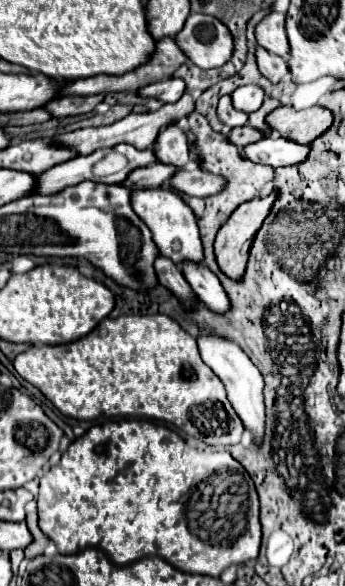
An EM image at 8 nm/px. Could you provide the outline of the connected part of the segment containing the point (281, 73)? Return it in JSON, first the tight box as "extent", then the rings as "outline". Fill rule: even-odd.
{"extent":[256,46,290,82],"outline":[[[260,46],[256,48],[256,62],[258,62],[258,70],[262,72],[262,76],[268,78],[270,82],[280,82],[290,72],[288,64],[280,56],[276,56]]]}

